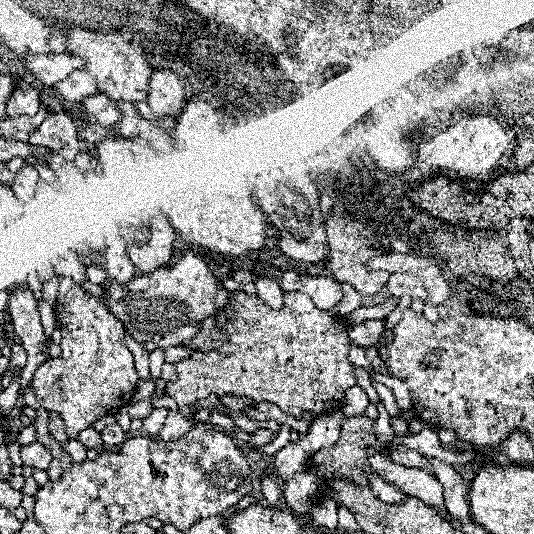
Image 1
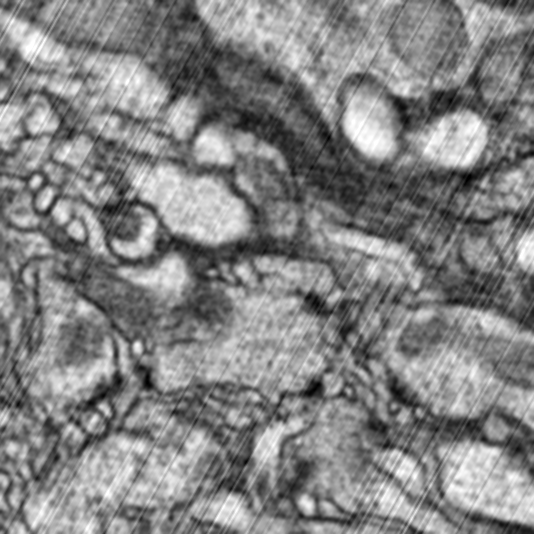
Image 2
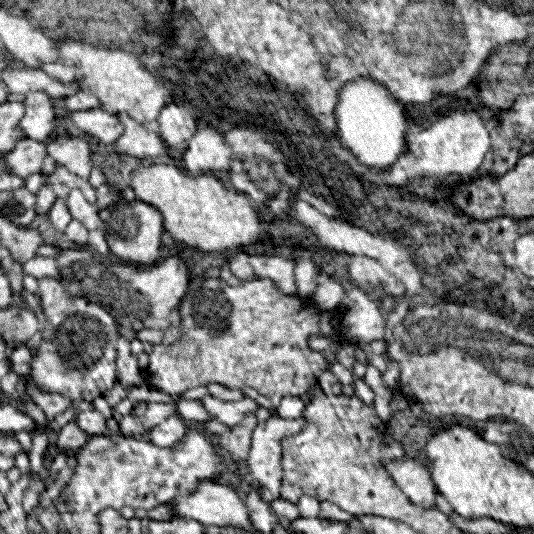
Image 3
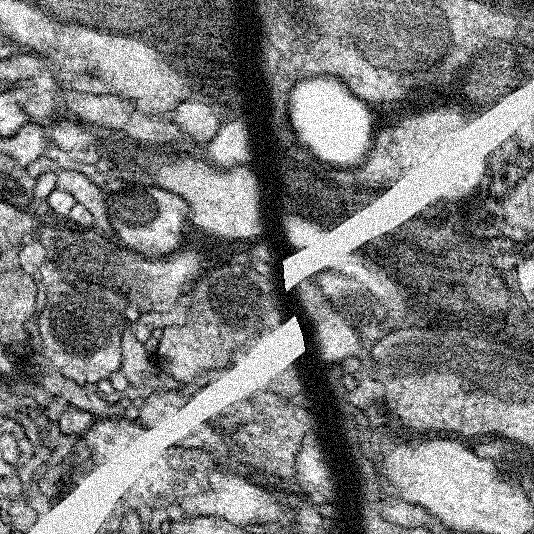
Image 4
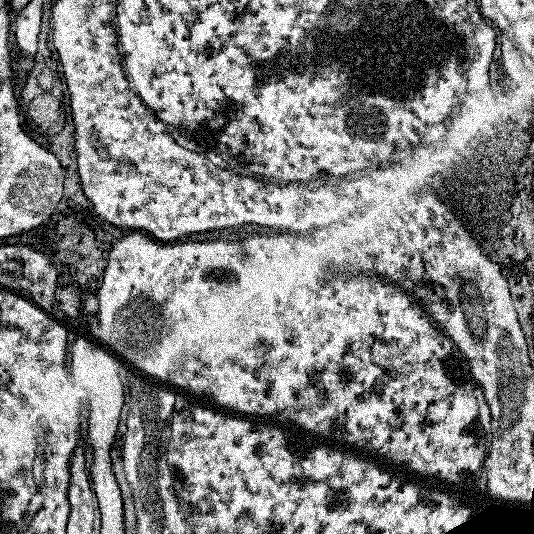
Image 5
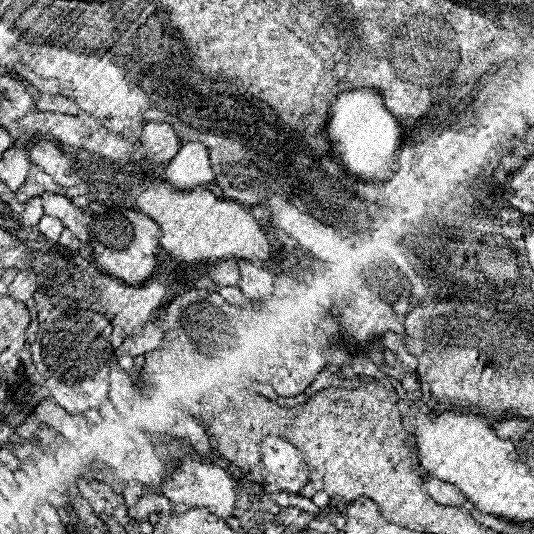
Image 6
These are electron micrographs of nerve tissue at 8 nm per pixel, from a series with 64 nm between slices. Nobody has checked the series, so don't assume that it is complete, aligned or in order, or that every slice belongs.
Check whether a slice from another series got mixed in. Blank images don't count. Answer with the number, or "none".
5

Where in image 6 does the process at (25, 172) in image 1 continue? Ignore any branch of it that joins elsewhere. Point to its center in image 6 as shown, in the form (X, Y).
(33, 213)

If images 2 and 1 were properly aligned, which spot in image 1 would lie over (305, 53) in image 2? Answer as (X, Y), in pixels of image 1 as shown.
(285, 39)

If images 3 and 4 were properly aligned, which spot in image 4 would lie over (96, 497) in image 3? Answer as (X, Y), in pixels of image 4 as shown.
(121, 505)

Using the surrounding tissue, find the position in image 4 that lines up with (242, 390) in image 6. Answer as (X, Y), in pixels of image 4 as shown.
(279, 404)

